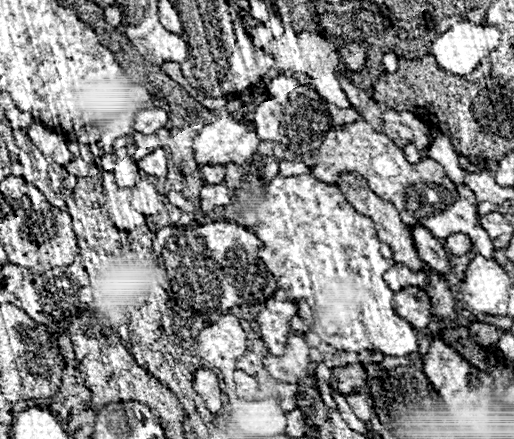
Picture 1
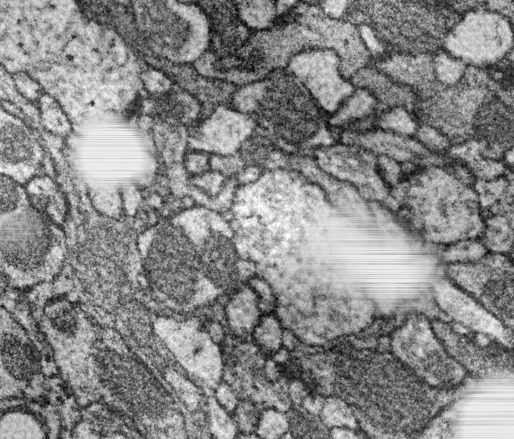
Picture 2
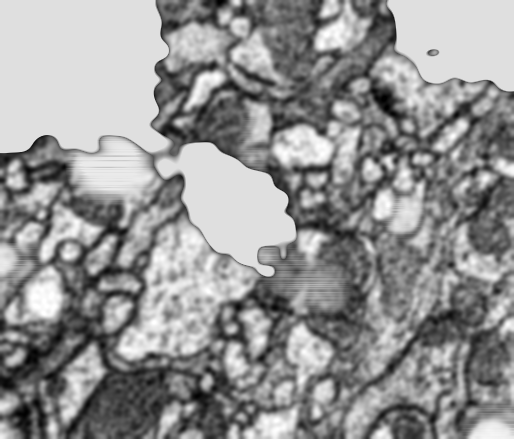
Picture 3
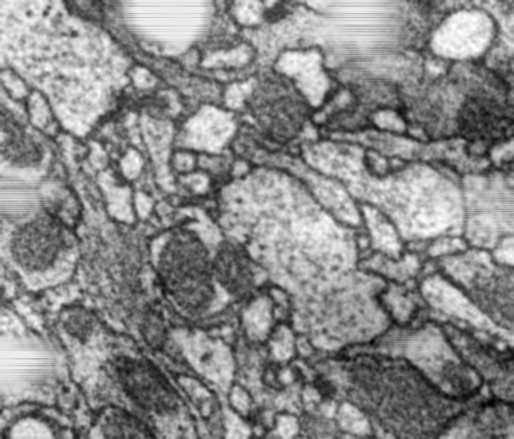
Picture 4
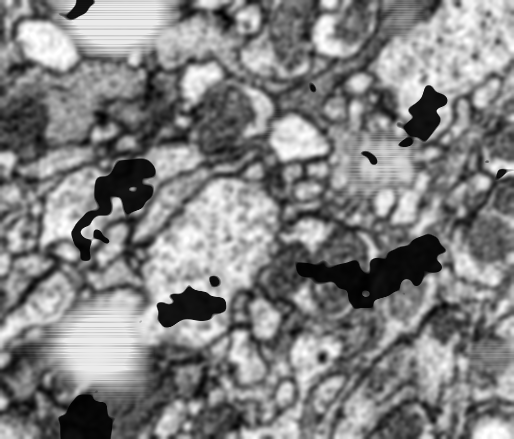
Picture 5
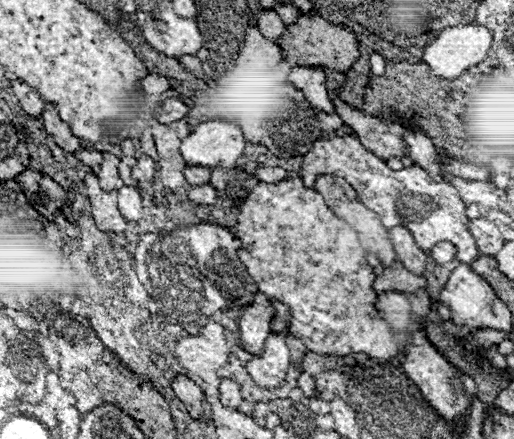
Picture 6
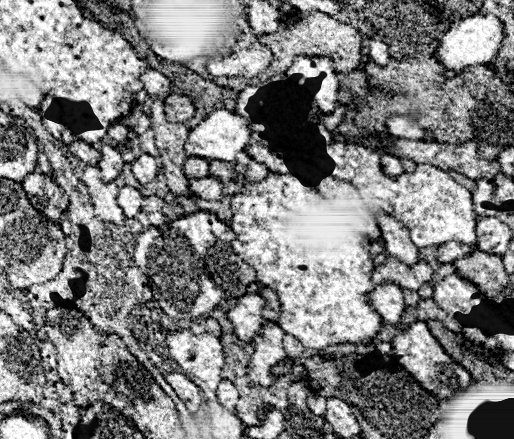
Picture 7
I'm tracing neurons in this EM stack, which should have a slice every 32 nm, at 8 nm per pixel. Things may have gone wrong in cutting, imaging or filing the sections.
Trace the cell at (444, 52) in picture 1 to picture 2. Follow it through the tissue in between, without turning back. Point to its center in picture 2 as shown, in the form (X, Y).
(482, 38)

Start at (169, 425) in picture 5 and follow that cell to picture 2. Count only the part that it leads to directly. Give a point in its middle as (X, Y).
(336, 414)

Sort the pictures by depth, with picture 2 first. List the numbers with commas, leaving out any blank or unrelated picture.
2, 4, 7, 5, 6, 3, 1

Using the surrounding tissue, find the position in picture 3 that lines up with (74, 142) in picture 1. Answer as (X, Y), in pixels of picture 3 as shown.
(424, 134)

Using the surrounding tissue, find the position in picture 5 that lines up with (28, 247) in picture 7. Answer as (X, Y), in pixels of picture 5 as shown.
(485, 247)

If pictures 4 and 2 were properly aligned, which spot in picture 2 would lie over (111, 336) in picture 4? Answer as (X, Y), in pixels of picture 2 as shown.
(98, 332)

